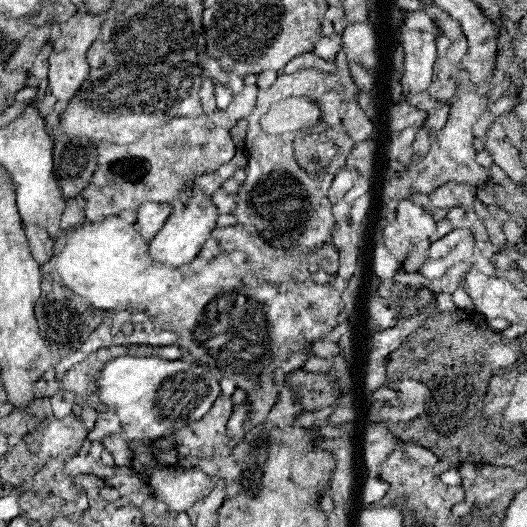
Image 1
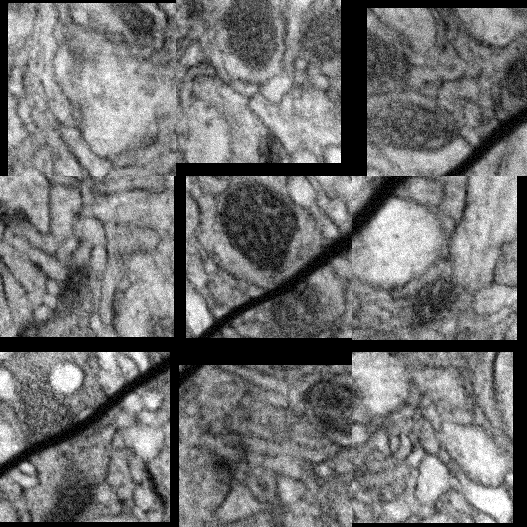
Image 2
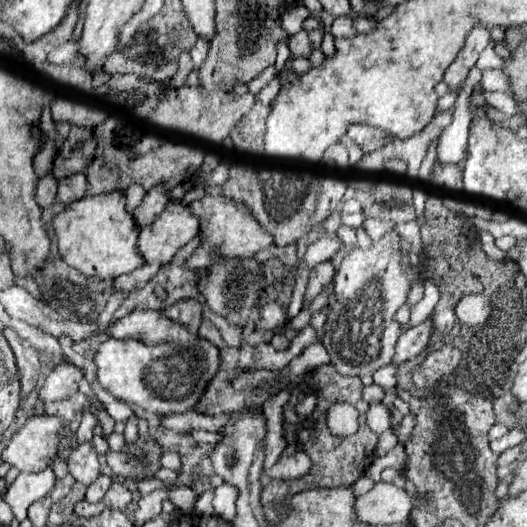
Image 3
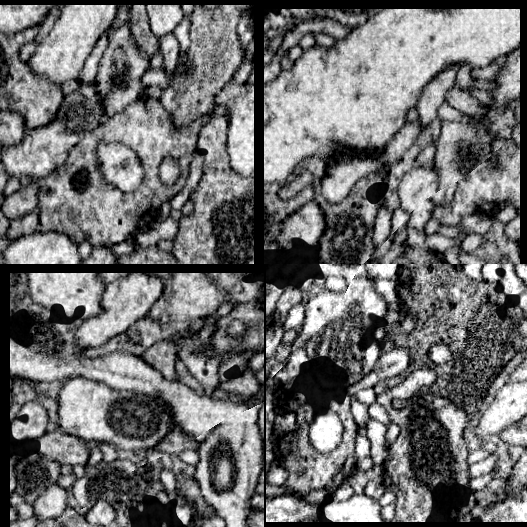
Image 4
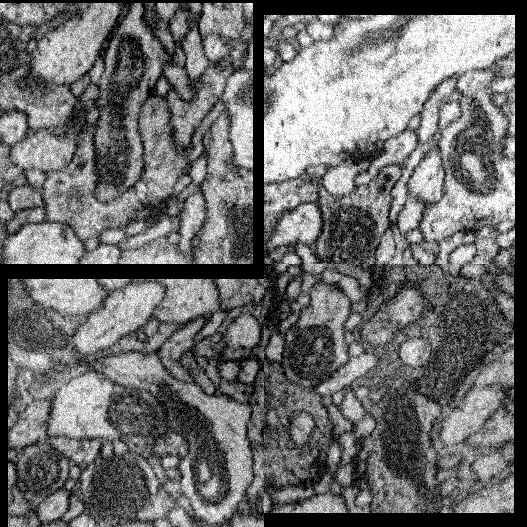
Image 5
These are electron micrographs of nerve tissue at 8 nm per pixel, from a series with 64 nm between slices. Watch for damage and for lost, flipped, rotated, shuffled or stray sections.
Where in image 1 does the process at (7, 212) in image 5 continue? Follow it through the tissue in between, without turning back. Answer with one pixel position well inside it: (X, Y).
(41, 243)

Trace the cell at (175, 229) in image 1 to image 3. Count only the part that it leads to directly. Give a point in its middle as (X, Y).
(171, 233)

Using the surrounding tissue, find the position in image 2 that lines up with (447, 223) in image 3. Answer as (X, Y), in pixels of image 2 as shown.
(87, 276)

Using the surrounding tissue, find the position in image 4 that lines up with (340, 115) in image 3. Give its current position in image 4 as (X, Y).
(312, 124)

